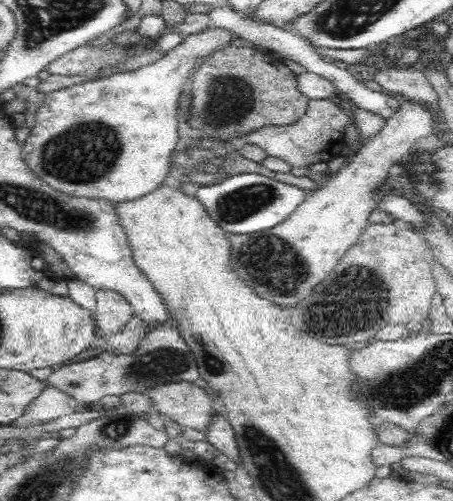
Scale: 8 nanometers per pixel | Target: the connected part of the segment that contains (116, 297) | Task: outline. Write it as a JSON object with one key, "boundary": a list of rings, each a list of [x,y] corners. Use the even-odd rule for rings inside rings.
{"boundary":[[[95,289],[95,311],[99,315],[99,325],[105,335],[119,331],[119,325],[129,319],[132,313],[130,303],[114,289]]]}

